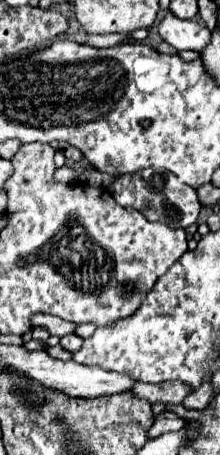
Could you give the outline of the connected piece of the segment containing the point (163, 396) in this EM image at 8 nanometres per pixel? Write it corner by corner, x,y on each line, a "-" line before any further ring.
165,381
165,383
137,383
131,393
135,397
147,399
149,403
165,403
165,405
177,405
183,403
183,399
191,393
189,385
183,381

